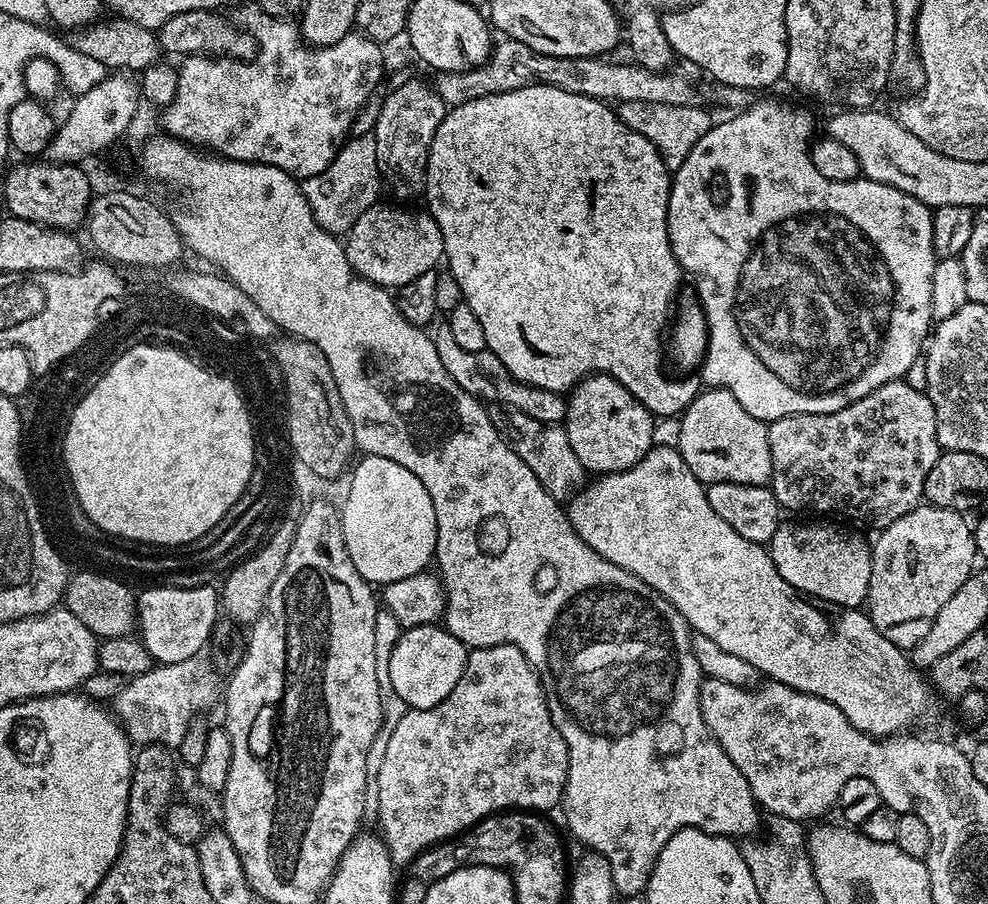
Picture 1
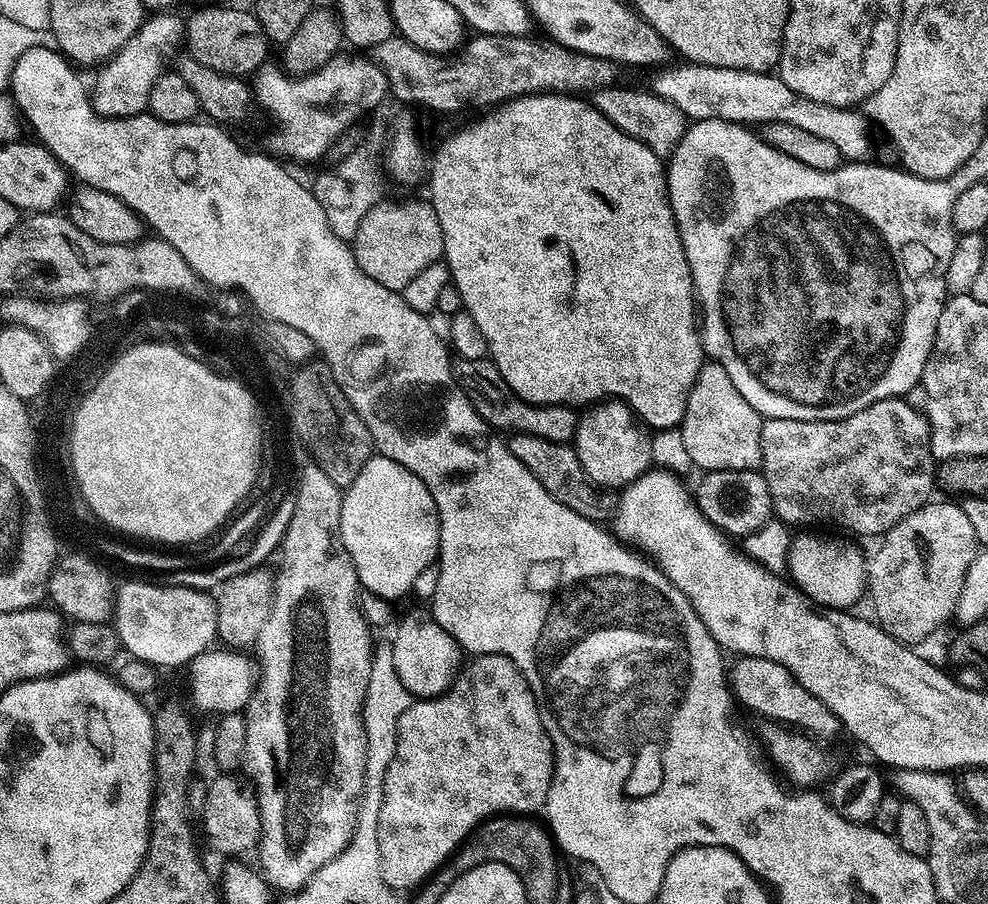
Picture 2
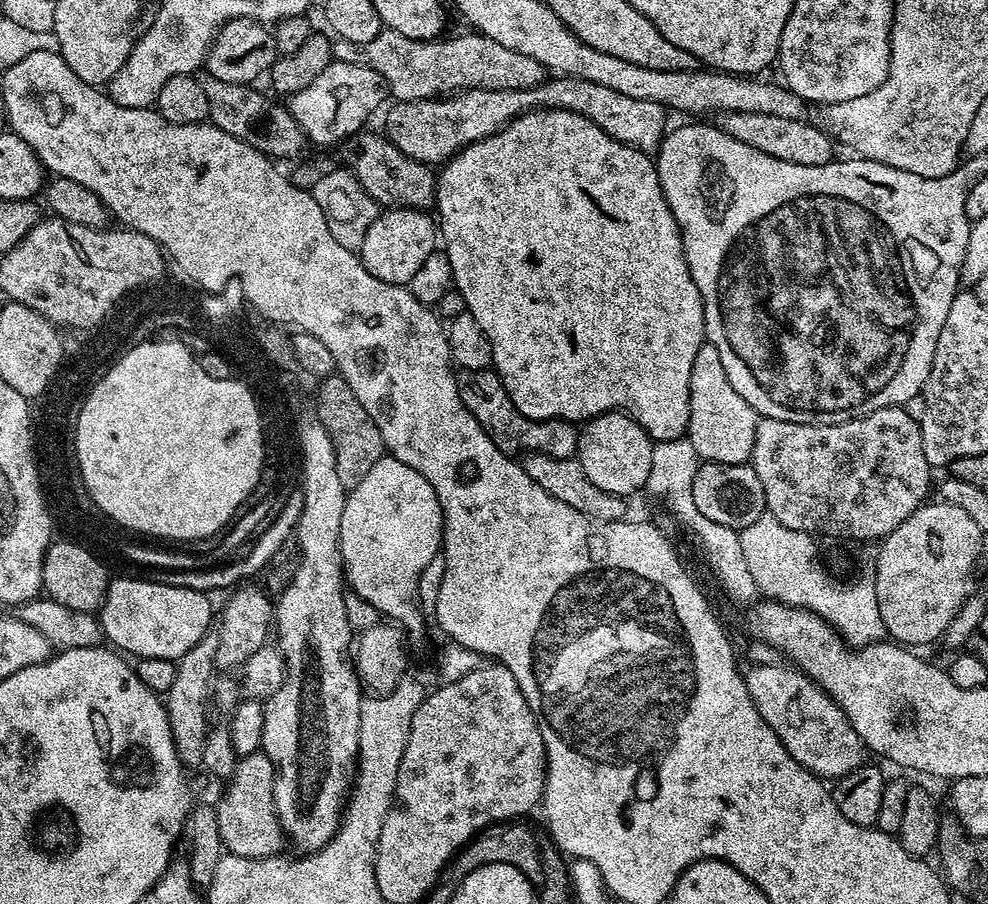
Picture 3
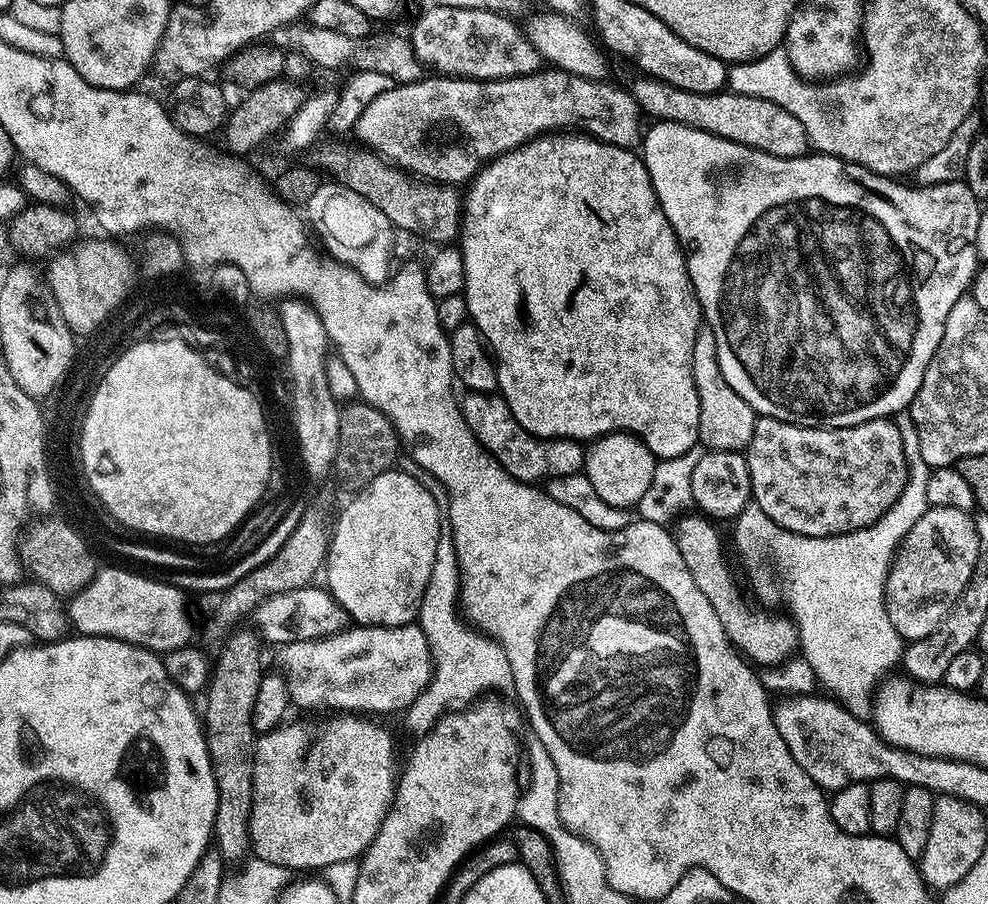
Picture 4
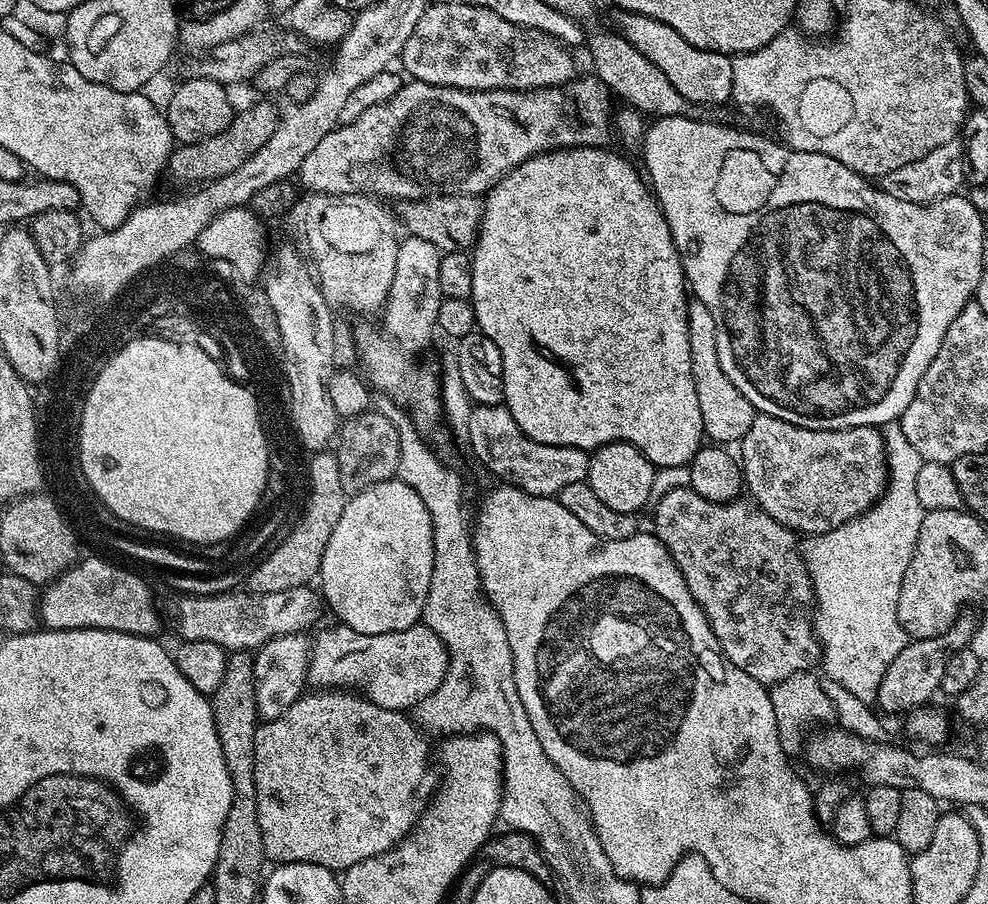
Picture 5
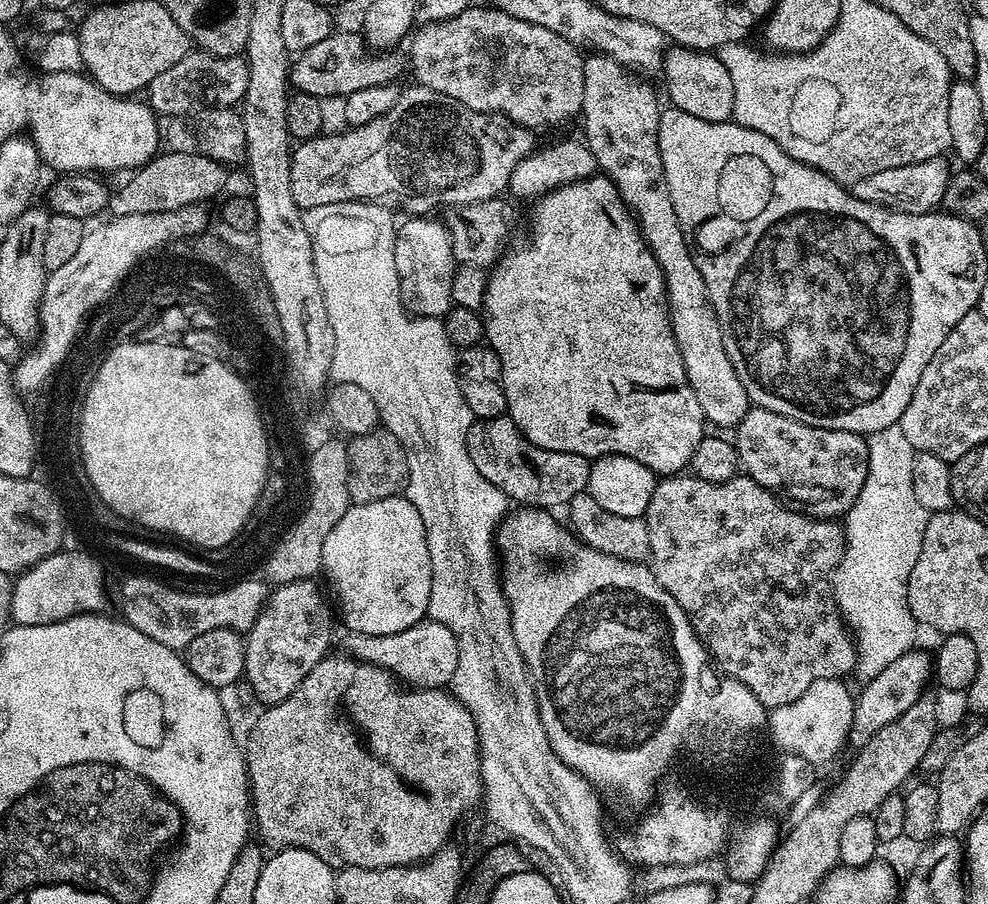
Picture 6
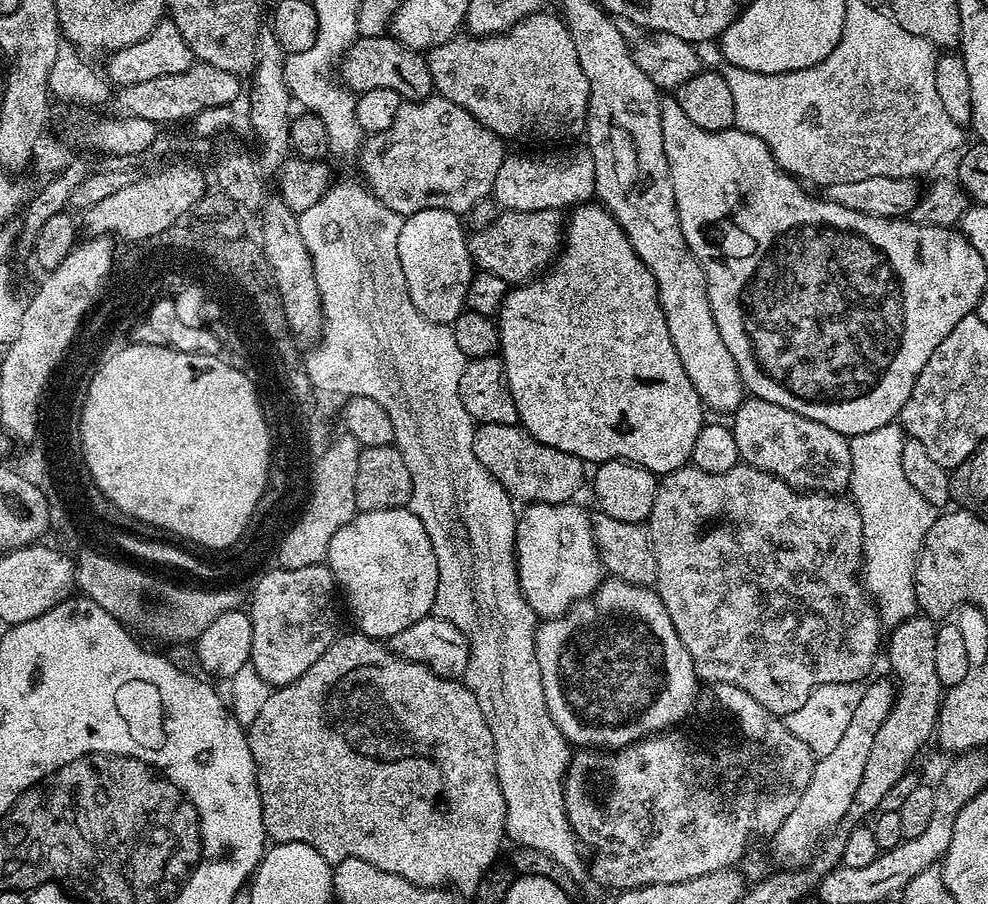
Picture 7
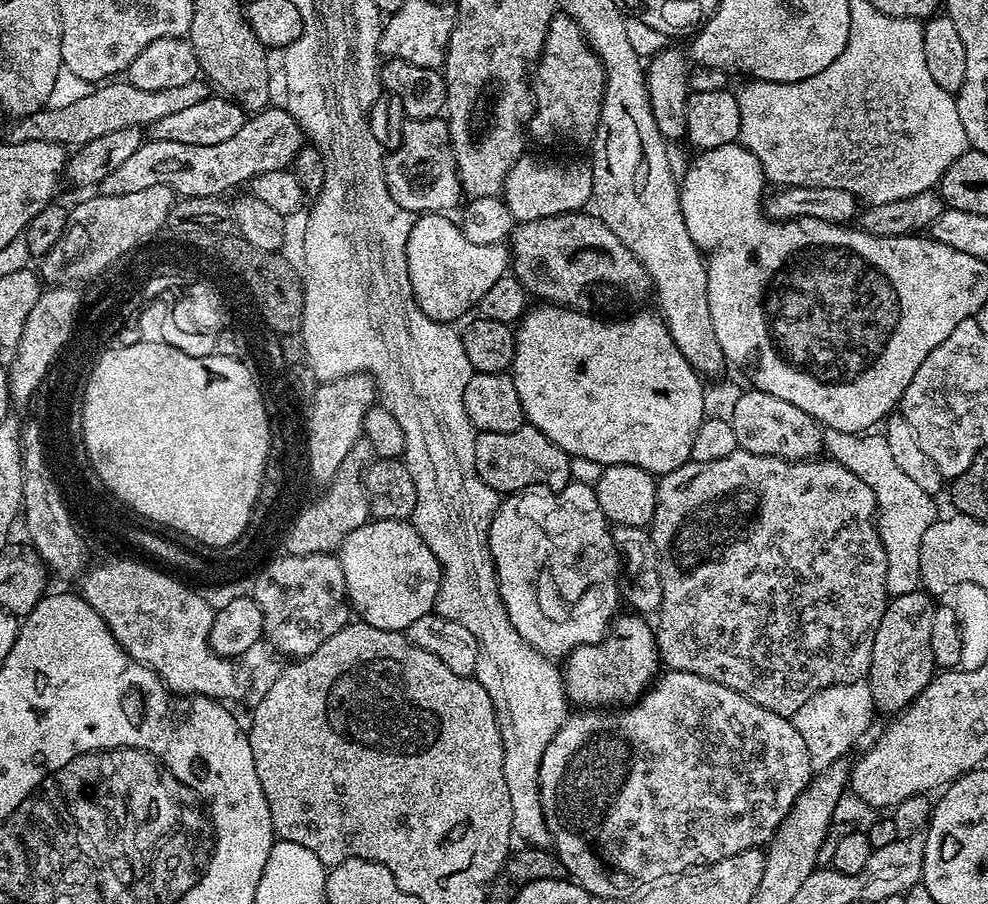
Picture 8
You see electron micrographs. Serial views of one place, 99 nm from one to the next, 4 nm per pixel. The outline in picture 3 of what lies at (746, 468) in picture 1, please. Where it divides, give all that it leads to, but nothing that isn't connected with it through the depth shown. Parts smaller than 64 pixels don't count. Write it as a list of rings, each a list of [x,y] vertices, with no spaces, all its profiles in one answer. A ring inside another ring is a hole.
[[[704,343],[694,358],[694,370],[690,370],[690,418],[686,437],[693,444],[701,461],[710,464],[746,464],[752,459],[754,438],[756,437],[756,421],[758,413],[730,386],[730,378],[726,378],[726,370],[722,366],[722,358],[718,358],[718,350]]]

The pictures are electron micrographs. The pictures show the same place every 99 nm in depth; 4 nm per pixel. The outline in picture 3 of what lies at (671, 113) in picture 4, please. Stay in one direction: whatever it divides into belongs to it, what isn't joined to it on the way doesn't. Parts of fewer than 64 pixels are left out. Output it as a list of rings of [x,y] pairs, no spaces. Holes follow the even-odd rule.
[[[726,112],[718,120],[719,128],[730,134],[730,138],[738,138],[738,142],[746,142],[746,146],[754,146],[762,154],[770,154],[782,162],[794,162],[798,166],[826,166],[833,163],[833,137],[819,123],[808,123],[807,119],[795,120],[749,112]]]

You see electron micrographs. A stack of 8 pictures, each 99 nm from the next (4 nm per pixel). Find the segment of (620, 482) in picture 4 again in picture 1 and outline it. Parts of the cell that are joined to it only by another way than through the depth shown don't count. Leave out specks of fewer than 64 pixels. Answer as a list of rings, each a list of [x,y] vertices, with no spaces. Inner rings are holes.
[[[588,376],[567,393],[566,399],[568,409],[562,427],[570,438],[570,446],[574,446],[574,454],[578,454],[578,462],[589,473],[607,474],[633,468],[653,448],[652,412],[613,376]]]

